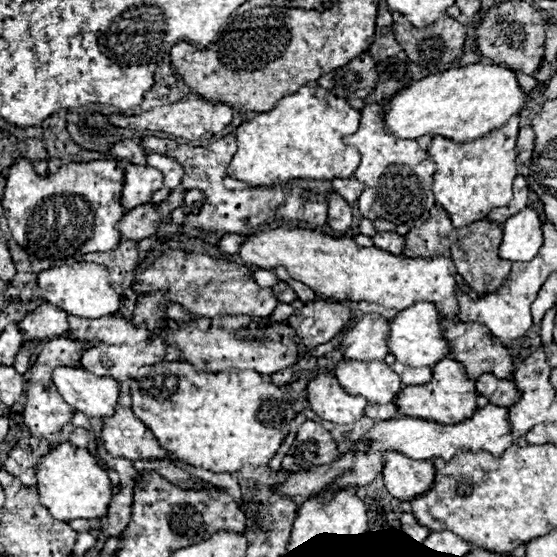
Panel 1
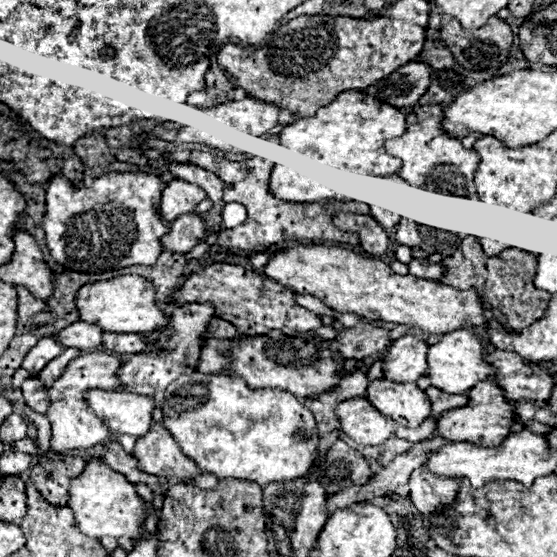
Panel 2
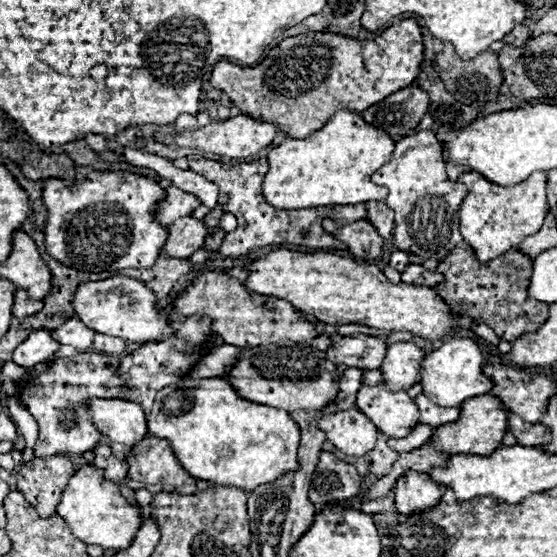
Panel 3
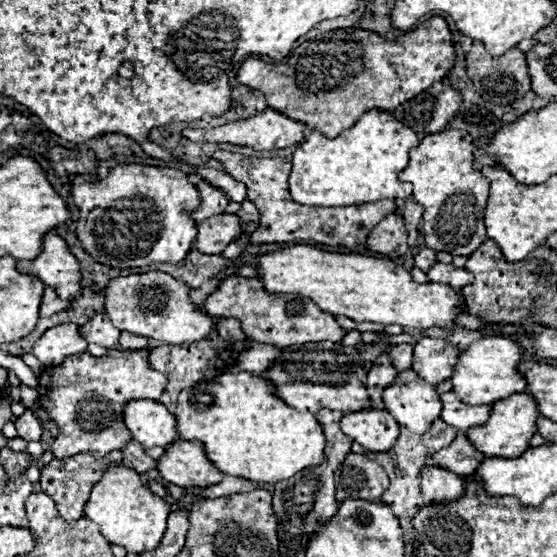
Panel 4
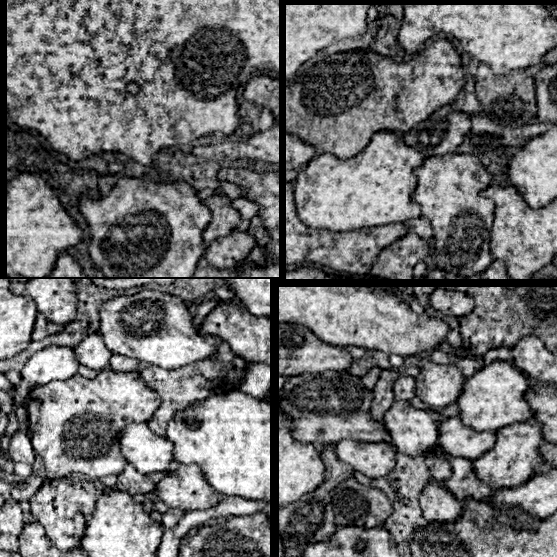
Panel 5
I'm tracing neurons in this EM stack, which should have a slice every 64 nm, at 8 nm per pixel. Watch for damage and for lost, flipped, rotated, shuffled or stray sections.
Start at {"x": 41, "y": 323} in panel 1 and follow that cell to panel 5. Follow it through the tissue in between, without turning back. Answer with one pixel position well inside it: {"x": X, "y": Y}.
{"x": 92, "y": 353}

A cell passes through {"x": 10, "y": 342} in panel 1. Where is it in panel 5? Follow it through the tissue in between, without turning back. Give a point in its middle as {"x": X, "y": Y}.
{"x": 54, "y": 363}

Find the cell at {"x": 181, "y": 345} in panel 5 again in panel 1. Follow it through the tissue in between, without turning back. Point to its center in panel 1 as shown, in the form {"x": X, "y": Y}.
{"x": 84, "y": 291}

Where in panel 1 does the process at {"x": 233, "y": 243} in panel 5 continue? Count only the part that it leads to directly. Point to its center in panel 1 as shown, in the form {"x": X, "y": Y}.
{"x": 141, "y": 224}

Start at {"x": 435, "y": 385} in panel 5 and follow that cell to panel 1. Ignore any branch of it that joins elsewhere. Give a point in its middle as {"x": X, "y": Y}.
{"x": 368, "y": 340}

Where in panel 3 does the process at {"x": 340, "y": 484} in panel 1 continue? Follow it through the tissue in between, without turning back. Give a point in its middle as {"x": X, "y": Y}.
{"x": 511, "y": 473}

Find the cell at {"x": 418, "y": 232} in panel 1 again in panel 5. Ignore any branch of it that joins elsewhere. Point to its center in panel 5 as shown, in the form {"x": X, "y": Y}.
{"x": 502, "y": 318}

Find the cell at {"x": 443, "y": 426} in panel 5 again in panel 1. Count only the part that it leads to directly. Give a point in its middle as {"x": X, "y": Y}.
{"x": 411, "y": 377}

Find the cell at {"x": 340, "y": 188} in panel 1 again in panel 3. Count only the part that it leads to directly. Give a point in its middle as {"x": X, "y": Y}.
{"x": 378, "y": 213}

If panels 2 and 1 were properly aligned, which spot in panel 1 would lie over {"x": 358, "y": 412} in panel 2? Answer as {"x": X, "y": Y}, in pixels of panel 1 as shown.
{"x": 328, "y": 389}

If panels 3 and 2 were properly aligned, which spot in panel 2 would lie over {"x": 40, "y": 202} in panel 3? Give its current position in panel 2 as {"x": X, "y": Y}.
{"x": 46, "y": 200}

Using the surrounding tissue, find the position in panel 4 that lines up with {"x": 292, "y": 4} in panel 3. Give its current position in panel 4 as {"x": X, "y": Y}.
{"x": 319, "y": 5}

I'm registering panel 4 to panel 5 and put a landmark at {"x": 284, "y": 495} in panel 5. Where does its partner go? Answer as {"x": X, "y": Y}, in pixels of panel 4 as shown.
{"x": 284, "y": 464}

